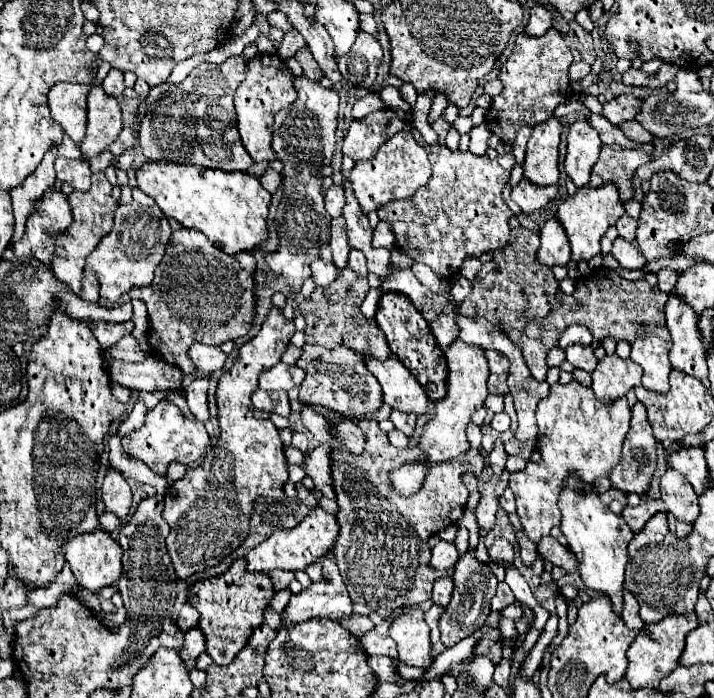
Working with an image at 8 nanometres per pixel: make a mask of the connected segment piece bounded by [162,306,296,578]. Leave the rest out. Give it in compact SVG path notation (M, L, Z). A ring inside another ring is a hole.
M272 306L260 332L242 344L236 362L218 380L216 402L222 434L216 446L196 468L166 488L162 516L170 526L166 546L178 578L188 578L218 564L246 540L256 496L284 498L282 484L288 480L284 446L268 418L254 418L250 394L258 388L260 372L280 362L294 332L294 320L286 318L282 308Z

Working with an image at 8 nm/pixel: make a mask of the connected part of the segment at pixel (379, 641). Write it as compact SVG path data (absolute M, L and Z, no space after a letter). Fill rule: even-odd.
M368 636L364 638L364 648L368 654L388 654L390 658L394 658L394 668L396 670L398 659L397 645L394 644L394 640L390 636L386 638L380 638L380 636Z

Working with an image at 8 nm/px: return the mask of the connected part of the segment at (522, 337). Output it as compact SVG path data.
M552 310L546 318L532 320L530 324L526 324L522 332L516 332L516 330L508 332L510 340L514 340L514 344L520 346L524 360L528 364L528 370L532 372L534 378L546 380L548 350L558 344L558 338L566 328L568 324L564 322L564 316Z

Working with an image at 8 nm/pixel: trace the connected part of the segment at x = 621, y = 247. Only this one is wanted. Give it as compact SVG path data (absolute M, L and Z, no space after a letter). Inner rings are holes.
M620 236L614 240L612 256L620 262L622 268L628 268L628 270L640 270L646 264L646 258L634 248L634 244L620 238Z

